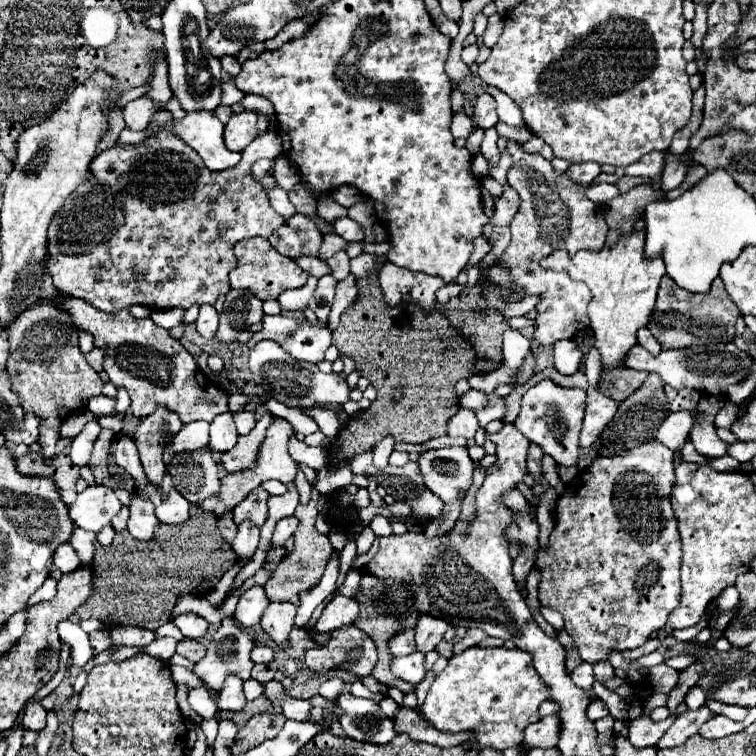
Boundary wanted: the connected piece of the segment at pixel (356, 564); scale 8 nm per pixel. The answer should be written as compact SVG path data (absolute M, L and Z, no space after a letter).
M376 537L371 549L367 553L354 559L354 561L352 562L352 568L362 568L375 556L375 554L379 550L379 540L380 538Z

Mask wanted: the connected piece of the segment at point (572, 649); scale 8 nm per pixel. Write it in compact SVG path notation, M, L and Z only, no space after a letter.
M560 630L560 644L564 646L564 650L566 650L566 668L568 668L568 672L572 672L582 660L580 660L580 654L578 654L578 650L576 650L576 646L574 646L574 642L572 642L572 638L568 638L568 632L566 630Z

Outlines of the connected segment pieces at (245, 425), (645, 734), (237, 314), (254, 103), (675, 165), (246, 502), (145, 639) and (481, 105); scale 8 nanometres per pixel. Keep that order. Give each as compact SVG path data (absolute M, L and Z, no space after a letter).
M246 410L244 412L232 412L232 416L234 416L234 422L236 422L240 434L250 434L252 432L252 428L256 424L254 412L246 412Z
M685 701L676 709L674 715L667 719L654 723L648 715L641 715L632 723L629 723L629 739L636 748L655 746L666 730L673 724L675 719L687 710Z
M230 290L220 314L216 338L220 342L238 342L238 336L264 318L262 302L248 290Z
M246 94L246 96L240 100L240 106L244 106L246 110L264 114L266 120L270 122L270 128L274 126L274 122L276 122L276 114L274 114L274 108L272 108L270 100L266 100L266 98L262 98L262 96L256 96L256 94Z
M688 156L686 160L682 160L682 162L668 162L668 166L664 168L664 172L662 172L662 182L660 182L660 188L664 190L664 192L670 192L670 190L674 190L674 188L678 188L680 184L682 184L682 180L684 180L684 176L686 176L686 164L690 162L692 158Z
M248 496L244 498L234 510L234 522L240 526L240 522L250 520L256 526L262 526L268 516L268 506L266 506L266 496Z
M114 626L110 630L110 652L120 646L148 646L154 640L154 632L138 628L138 626Z
M482 94L474 106L474 122L482 128L492 128L498 122L496 100L490 94Z

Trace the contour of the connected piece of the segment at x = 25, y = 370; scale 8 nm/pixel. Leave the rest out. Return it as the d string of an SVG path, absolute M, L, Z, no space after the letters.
M54 300L36 302L8 328L8 376L24 410L36 412L36 416L44 418L38 440L42 444L40 454L44 456L54 456L54 444L60 438L62 420L86 410L88 400L102 394L104 382L100 374L86 362L78 346L78 334L80 332L72 324L68 310L58 306Z

